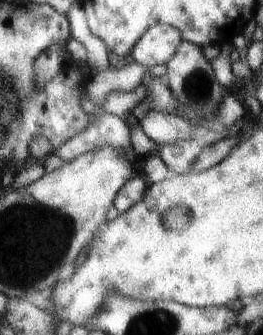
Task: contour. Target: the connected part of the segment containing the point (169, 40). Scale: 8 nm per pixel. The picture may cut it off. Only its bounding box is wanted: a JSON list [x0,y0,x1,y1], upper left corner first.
[130,23,181,69]

